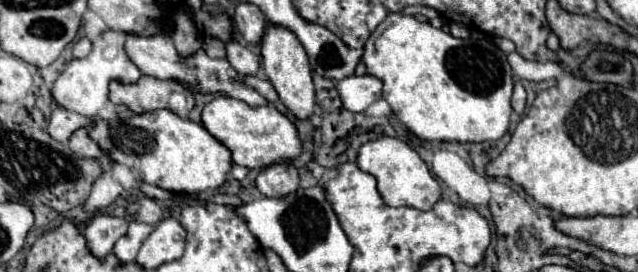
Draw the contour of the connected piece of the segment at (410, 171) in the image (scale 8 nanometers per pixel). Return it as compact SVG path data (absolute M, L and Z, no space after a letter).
M380 136L360 146L356 164L362 172L368 172L378 182L378 192L388 206L412 206L418 210L430 210L440 200L440 184L430 174L424 160L406 142L392 136Z

